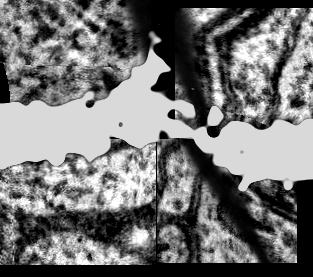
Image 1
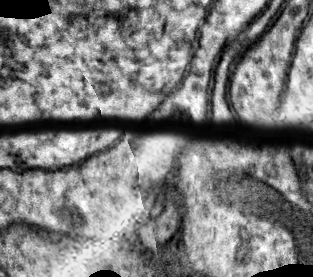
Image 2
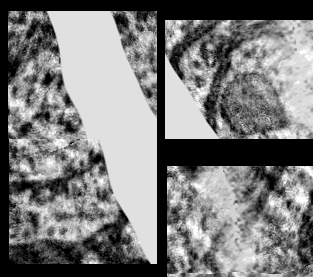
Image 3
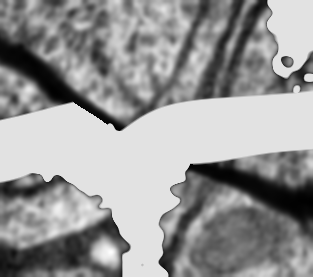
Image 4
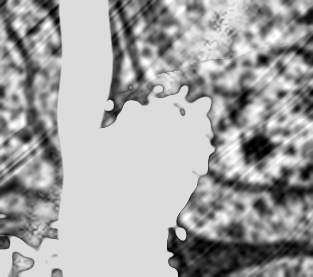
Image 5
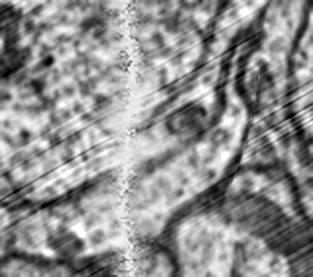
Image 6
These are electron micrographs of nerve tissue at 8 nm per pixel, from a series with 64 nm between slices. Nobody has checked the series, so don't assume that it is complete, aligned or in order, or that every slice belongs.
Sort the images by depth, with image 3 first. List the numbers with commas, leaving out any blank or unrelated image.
3, 4, 1, 5, 2, 6

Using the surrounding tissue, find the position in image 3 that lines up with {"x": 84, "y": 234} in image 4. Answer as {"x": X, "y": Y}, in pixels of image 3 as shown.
{"x": 72, "y": 248}

